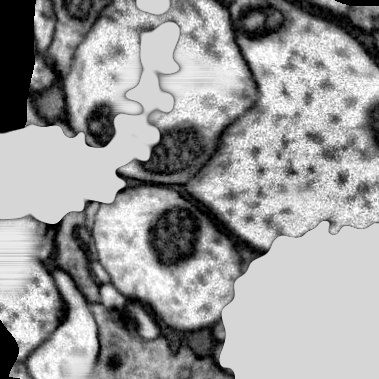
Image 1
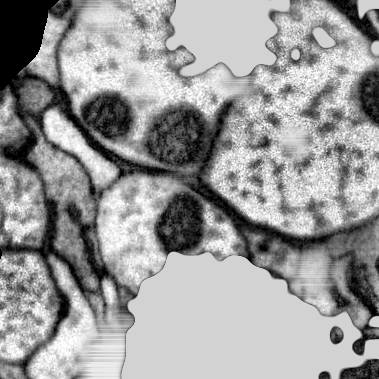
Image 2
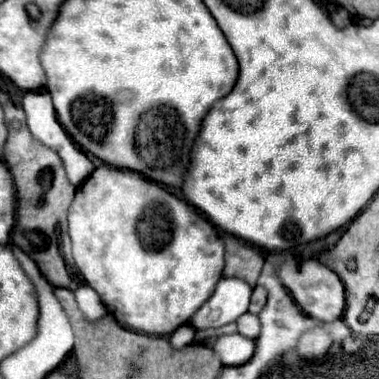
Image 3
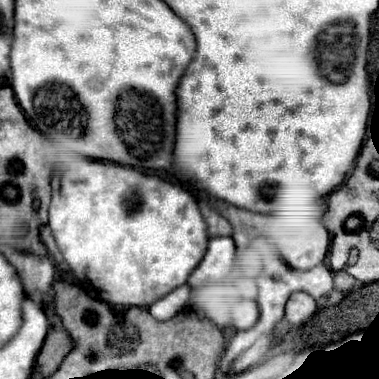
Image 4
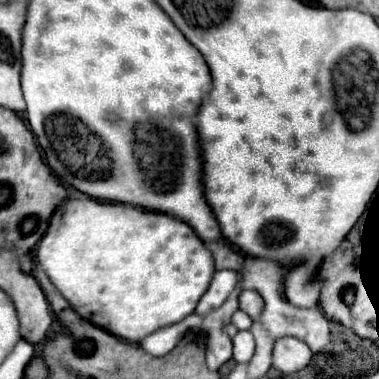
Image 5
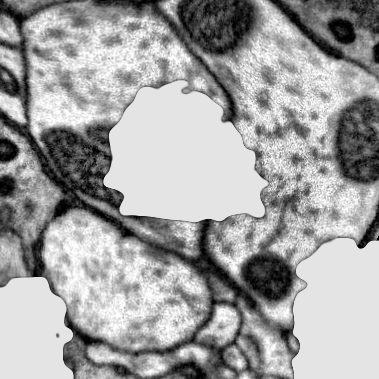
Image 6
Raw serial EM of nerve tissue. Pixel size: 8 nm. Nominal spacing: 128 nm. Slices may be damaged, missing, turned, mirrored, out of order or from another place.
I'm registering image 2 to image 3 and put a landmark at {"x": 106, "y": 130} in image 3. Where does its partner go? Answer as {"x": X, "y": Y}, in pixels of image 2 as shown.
{"x": 133, "y": 139}

